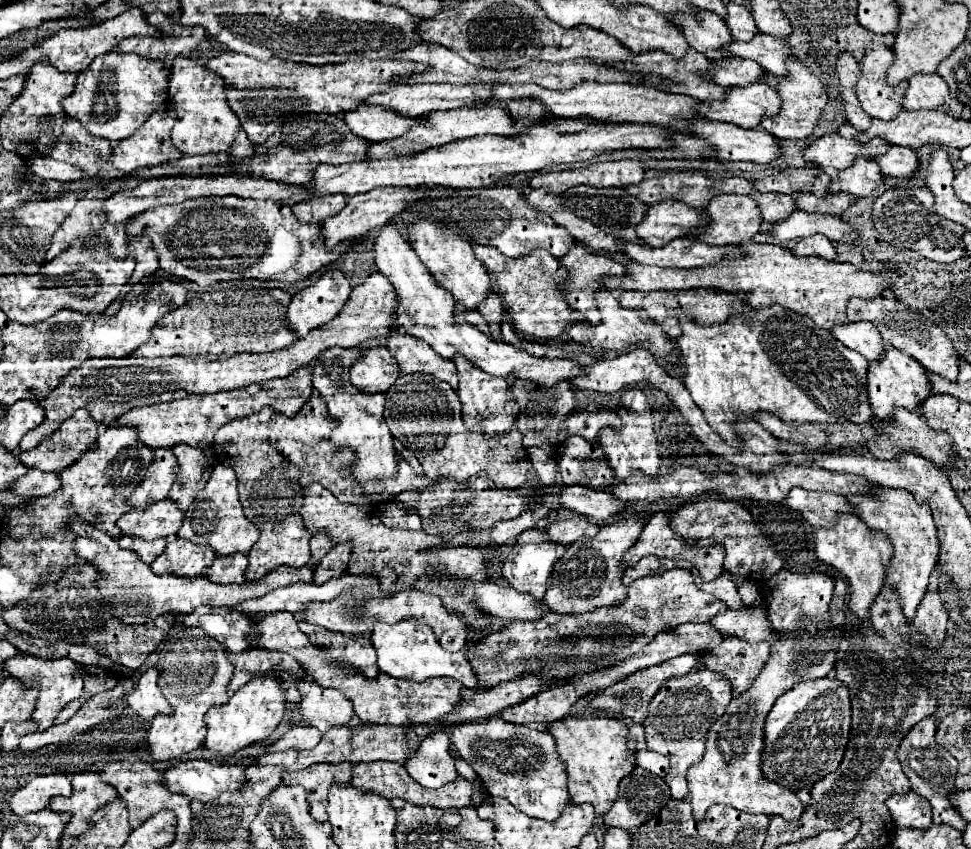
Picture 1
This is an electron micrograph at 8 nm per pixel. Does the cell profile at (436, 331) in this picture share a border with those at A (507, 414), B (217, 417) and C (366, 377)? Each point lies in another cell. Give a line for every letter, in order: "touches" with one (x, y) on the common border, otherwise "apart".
A: touches (483, 370)
B: apart
C: apart

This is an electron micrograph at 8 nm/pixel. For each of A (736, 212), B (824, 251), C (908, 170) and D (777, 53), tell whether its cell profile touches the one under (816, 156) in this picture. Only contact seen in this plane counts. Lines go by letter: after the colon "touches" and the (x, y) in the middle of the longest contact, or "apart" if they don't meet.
A: apart
B: apart
C: touches (884, 153)
D: apart

